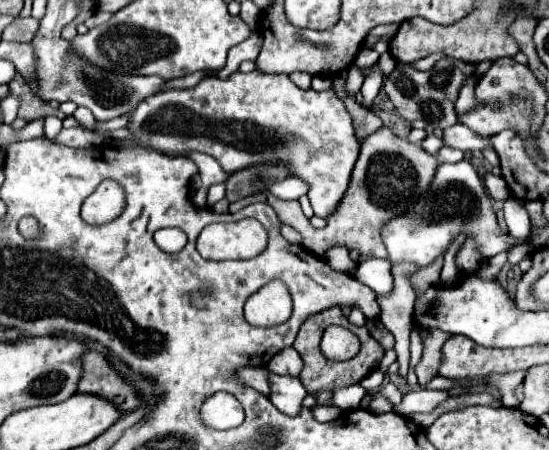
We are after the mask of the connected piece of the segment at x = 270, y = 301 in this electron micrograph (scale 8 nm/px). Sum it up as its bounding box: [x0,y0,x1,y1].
[245,281,293,327]

